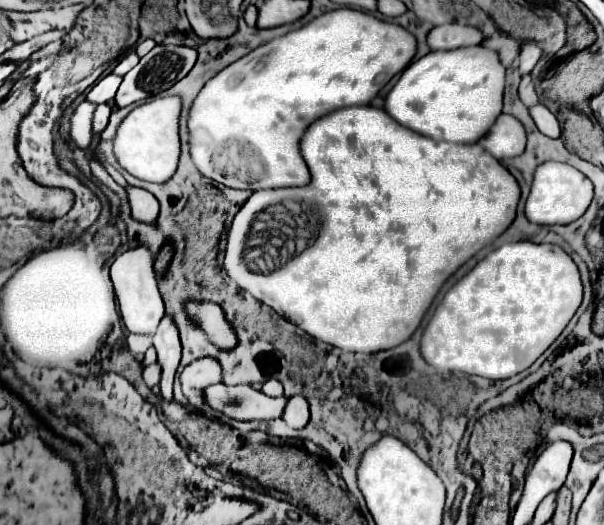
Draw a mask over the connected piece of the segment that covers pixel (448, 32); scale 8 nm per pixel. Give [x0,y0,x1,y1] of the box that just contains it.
[428,25,482,49]

